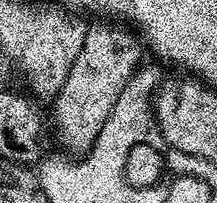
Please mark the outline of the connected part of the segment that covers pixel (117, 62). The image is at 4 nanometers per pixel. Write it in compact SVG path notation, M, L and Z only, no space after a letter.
M119 22L103 23L107 24L92 23L88 27L85 46L81 46L81 54L77 54L77 62L73 62L73 70L69 70L65 86L61 86L53 101L55 140L67 154L85 154L93 142L97 142L97 134L111 117L117 98L121 98L127 83L140 71L139 59L143 52L145 56L140 37L130 27Z

